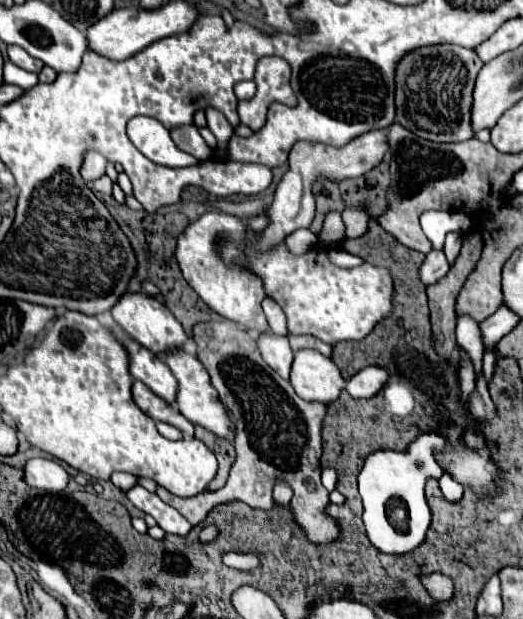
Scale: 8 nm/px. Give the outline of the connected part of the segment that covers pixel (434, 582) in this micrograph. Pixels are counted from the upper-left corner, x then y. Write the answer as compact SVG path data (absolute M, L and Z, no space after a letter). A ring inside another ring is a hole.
M430 574L424 578L424 584L428 588L428 592L432 594L432 598L436 598L438 602L444 602L452 596L454 592L454 584L450 578L442 576L442 574Z

